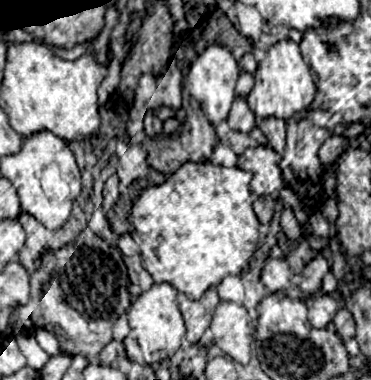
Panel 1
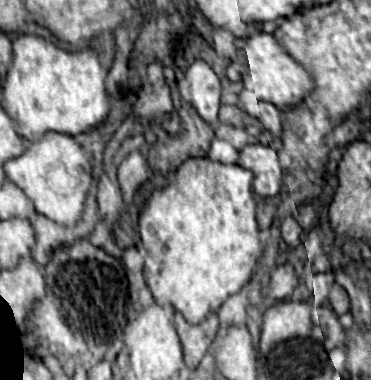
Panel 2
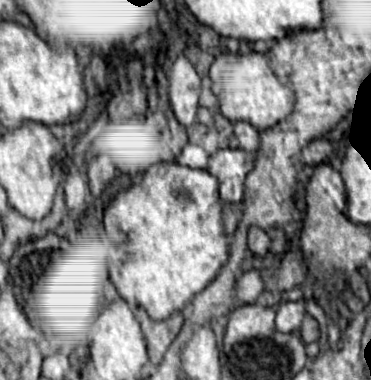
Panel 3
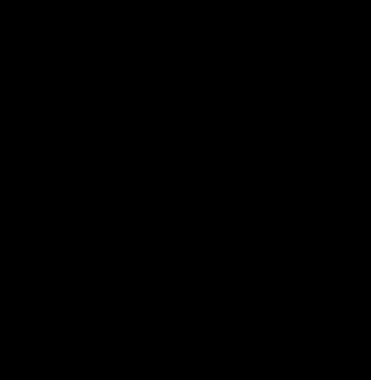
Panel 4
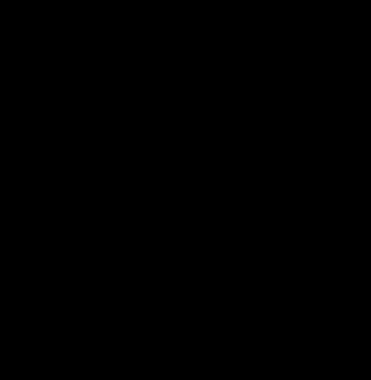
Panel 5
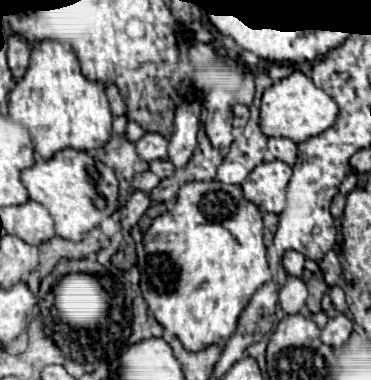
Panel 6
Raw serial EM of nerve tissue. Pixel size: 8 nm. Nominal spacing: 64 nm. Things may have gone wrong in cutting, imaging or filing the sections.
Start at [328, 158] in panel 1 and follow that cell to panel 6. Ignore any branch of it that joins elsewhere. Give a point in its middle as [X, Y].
[364, 161]

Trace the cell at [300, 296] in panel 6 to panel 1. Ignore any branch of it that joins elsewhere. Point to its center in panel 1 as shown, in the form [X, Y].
[276, 274]

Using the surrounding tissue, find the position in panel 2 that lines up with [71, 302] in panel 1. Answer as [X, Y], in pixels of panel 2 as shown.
[72, 320]

